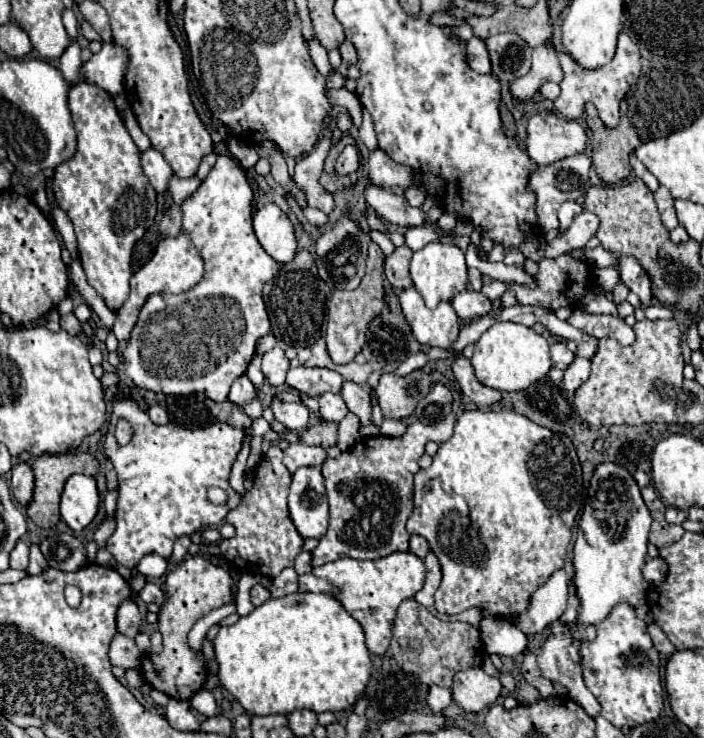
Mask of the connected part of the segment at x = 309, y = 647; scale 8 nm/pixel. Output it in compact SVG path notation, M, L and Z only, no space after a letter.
M295 592L283 598L269 598L251 614L219 630L215 658L219 662L219 682L249 714L257 716L291 714L297 708L307 708L317 714L347 710L365 692L373 670L361 624L331 594Z

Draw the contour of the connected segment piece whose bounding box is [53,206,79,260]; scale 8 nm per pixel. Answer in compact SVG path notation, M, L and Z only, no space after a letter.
M53 206L53 220L55 220L55 226L63 238L63 244L67 246L67 250L71 252L71 258L77 260L77 240L75 240L75 232L73 232L73 224L69 220L69 216L59 208L59 206Z

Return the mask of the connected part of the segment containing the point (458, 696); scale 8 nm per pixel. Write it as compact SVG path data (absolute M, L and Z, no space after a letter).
M481 668L457 672L453 678L453 702L465 712L481 712L489 708L501 694L501 682Z

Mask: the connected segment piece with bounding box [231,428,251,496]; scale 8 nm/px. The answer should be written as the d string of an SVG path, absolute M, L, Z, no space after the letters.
M251 428L245 430L241 452L239 452L239 456L237 456L235 464L233 464L233 470L231 470L231 486L237 490L239 496L245 494L243 478L245 478L245 462L247 462L247 456L249 456L249 442L251 442Z

